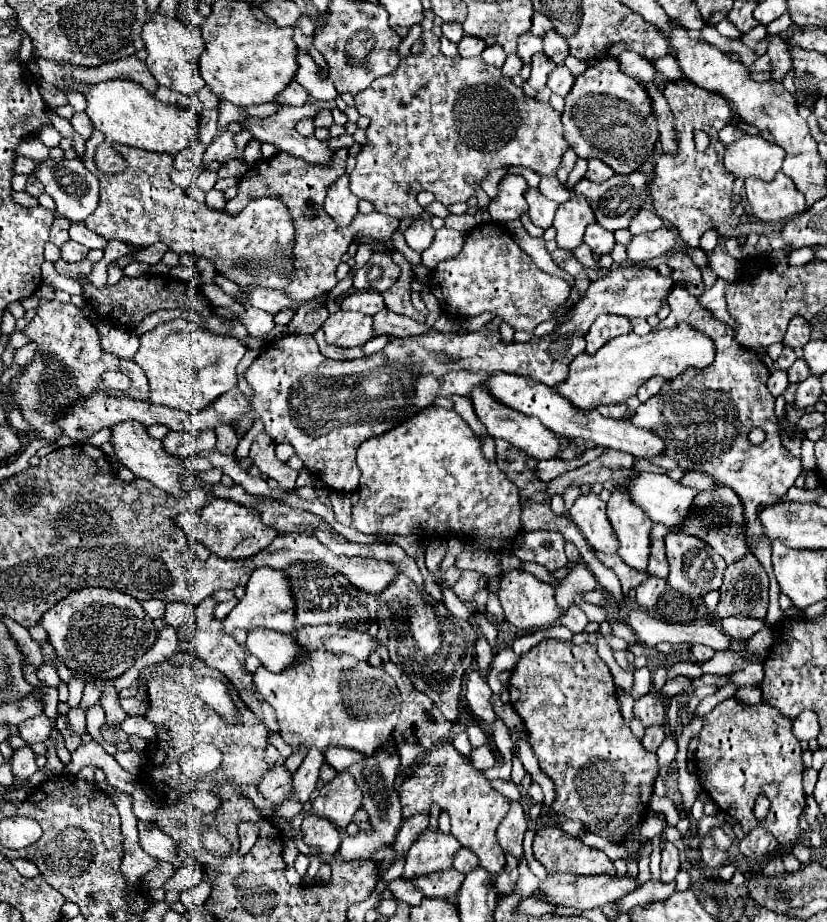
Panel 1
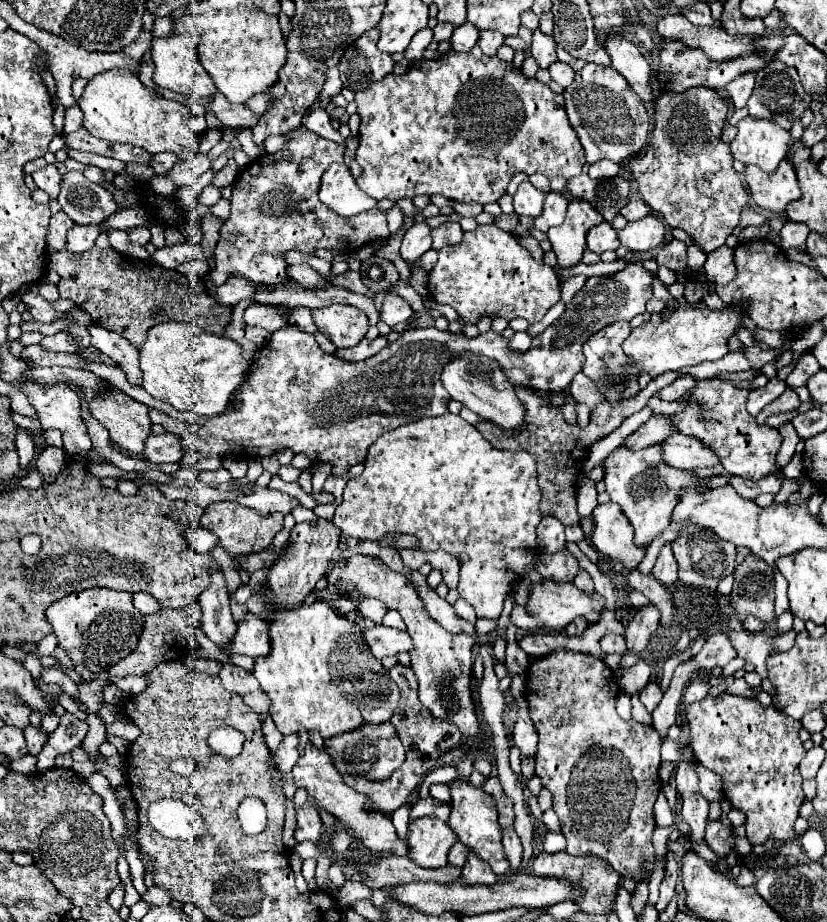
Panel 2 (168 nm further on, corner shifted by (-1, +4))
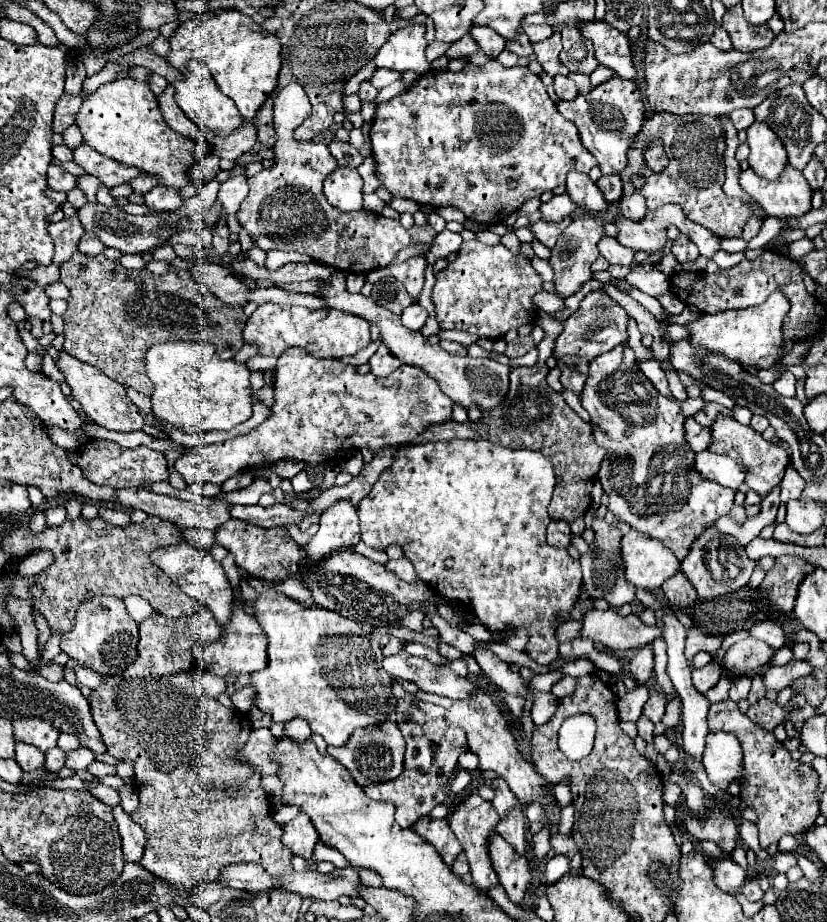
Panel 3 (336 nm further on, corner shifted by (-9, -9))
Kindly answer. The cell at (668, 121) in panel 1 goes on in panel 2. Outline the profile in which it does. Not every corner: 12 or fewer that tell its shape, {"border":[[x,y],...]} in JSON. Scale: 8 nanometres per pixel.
{"border":[[606,37],[604,49],[630,87],[652,101],[650,65],[626,37]]}

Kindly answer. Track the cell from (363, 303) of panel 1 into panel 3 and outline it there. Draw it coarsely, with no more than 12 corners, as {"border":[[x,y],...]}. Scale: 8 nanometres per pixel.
{"border":[[416,302],[402,312],[408,330],[420,330],[428,318]]}

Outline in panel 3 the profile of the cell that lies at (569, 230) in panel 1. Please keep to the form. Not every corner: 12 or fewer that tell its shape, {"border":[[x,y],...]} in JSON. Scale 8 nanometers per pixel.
{"border":[[578,216],[552,248],[556,294],[592,278],[600,216]]}

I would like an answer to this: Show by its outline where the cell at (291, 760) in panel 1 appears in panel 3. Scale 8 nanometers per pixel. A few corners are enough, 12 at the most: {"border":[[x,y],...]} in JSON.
{"border":[[302,718],[284,726],[286,736],[298,746],[312,736]]}

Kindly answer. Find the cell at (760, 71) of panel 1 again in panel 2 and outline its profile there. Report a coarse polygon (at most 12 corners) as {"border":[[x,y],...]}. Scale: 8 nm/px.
{"border":[[740,75],[726,87],[734,109],[746,107],[754,75]]}

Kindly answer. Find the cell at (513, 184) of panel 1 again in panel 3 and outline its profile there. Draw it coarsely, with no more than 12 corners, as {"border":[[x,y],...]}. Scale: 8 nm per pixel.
{"border":[[568,194],[540,204],[542,220],[560,222],[574,214]]}

